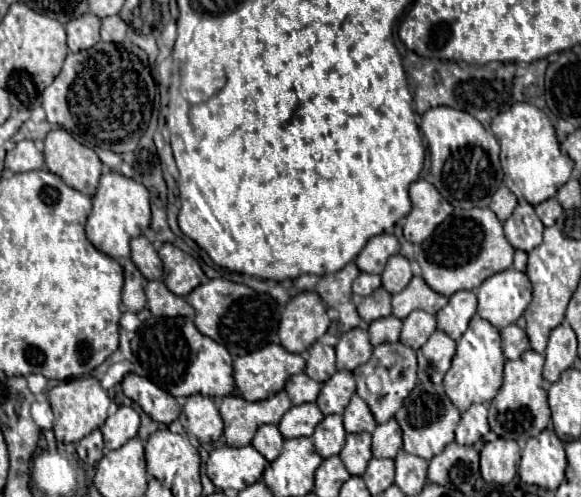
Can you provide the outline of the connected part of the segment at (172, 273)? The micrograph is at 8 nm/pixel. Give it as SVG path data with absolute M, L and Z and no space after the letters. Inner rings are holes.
M165 243L159 249L159 257L163 261L165 273L163 273L163 283L179 297L189 295L197 285L201 285L205 281L205 275L199 267L199 263L183 253L181 249L177 249L171 243Z

